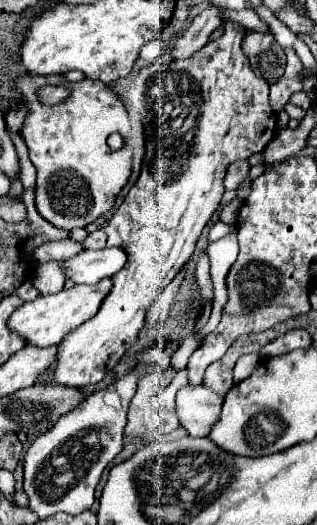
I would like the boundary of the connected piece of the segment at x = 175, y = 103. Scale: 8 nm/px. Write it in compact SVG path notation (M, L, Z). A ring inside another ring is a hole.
M225 21L223 35L191 57L171 63L155 61L131 79L125 99L139 111L145 129L141 175L109 225L83 241L85 249L125 245L129 261L113 275L113 289L97 315L59 343L55 383L85 389L99 383L119 363L137 341L149 305L193 255L203 227L219 209L227 167L263 151L275 137L269 85L257 81L241 49L247 33L243 25Z

